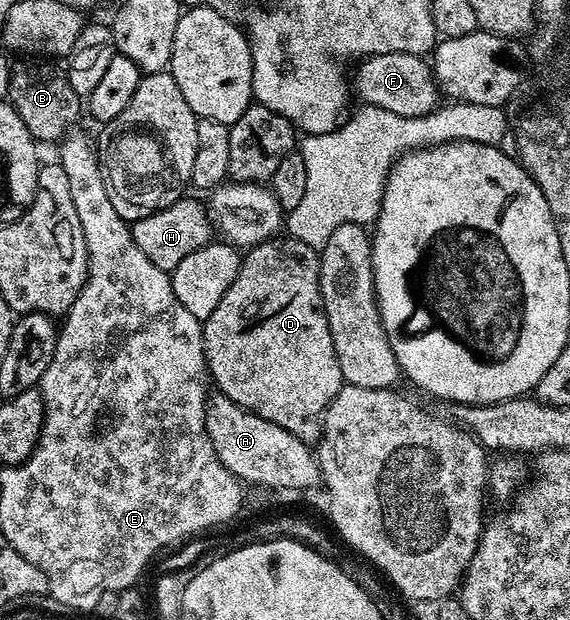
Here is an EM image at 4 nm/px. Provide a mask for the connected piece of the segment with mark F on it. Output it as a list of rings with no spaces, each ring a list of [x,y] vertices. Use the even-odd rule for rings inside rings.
[[[381,53],[359,60],[357,65],[358,70],[352,73],[352,89],[361,104],[384,107],[384,111],[409,117],[423,117],[439,108],[440,86],[431,62],[425,56],[417,53]]]

